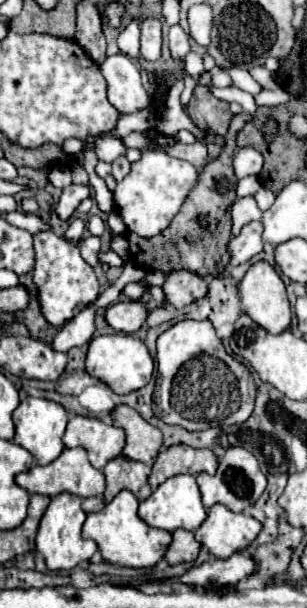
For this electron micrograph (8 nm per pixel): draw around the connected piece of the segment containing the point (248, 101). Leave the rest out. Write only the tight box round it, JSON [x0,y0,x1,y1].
[212,87,256,113]

